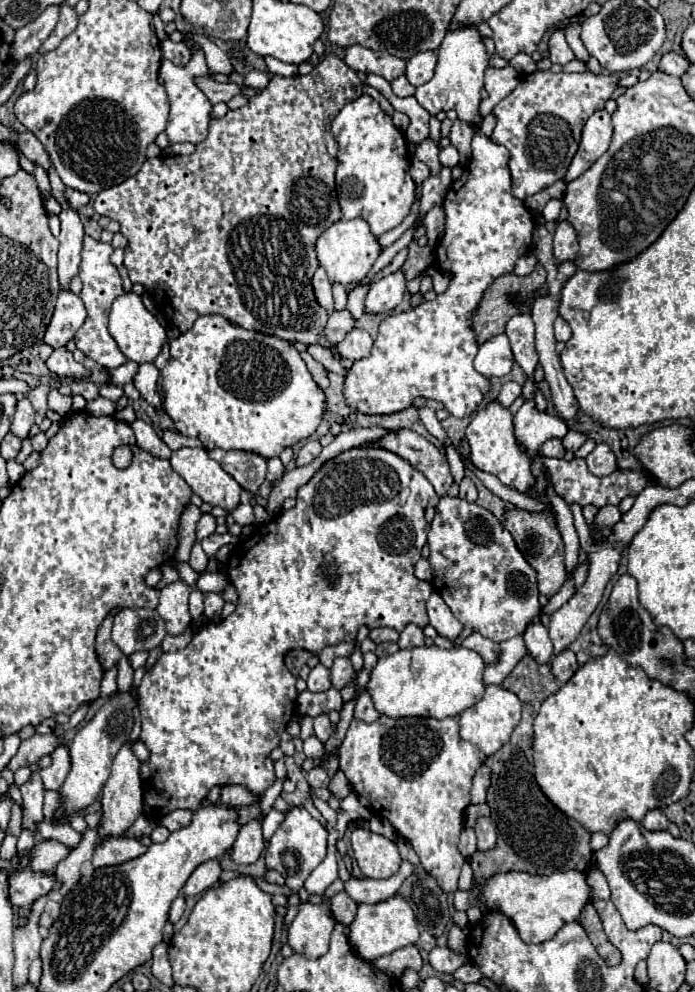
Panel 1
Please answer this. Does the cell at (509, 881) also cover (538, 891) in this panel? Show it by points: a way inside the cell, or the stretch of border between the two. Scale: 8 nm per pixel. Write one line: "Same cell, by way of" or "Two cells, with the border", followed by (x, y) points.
Same cell, by way of (524, 885)

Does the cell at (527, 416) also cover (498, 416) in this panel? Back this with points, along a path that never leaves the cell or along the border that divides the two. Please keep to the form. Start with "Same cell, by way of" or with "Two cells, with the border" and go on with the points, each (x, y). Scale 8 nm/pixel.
Two cells, with the border (514, 415), (513, 424), (515, 438), (518, 440), (518, 443), (520, 443), (520, 445), (529, 453), (529, 456), (532, 456), (532, 459)

